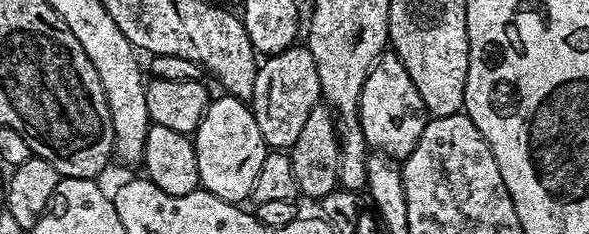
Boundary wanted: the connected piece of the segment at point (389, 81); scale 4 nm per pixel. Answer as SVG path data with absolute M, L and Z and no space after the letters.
M386 51L372 66L359 96L359 119L367 146L391 159L405 159L416 147L424 131L428 114L416 83L408 75L404 63L392 51Z

